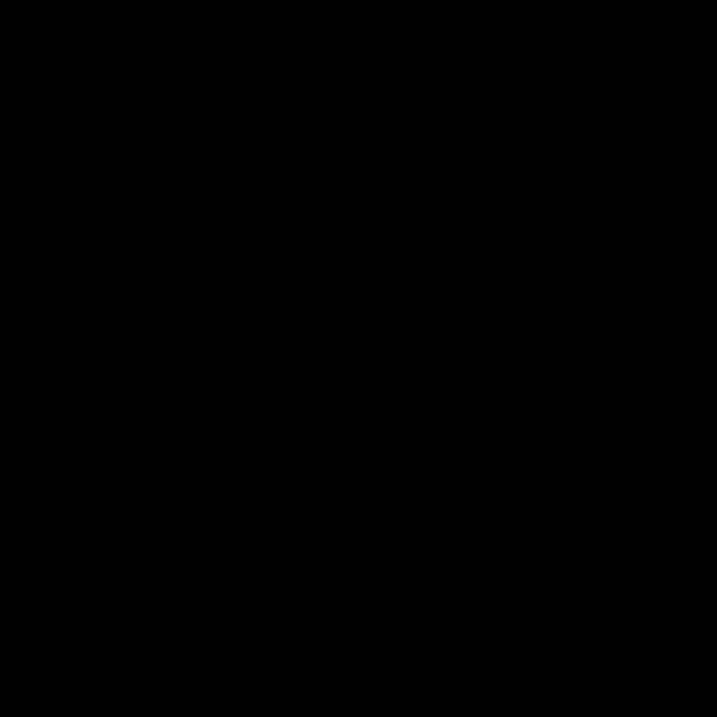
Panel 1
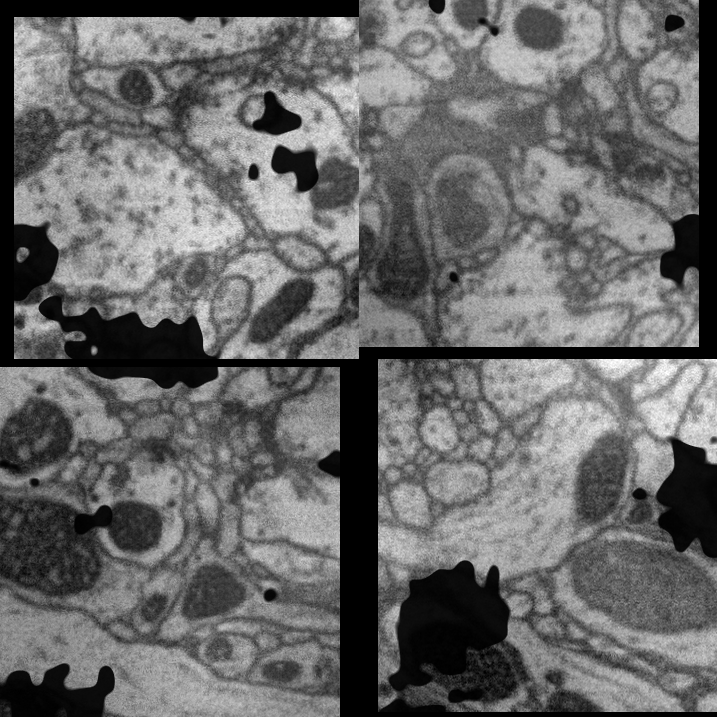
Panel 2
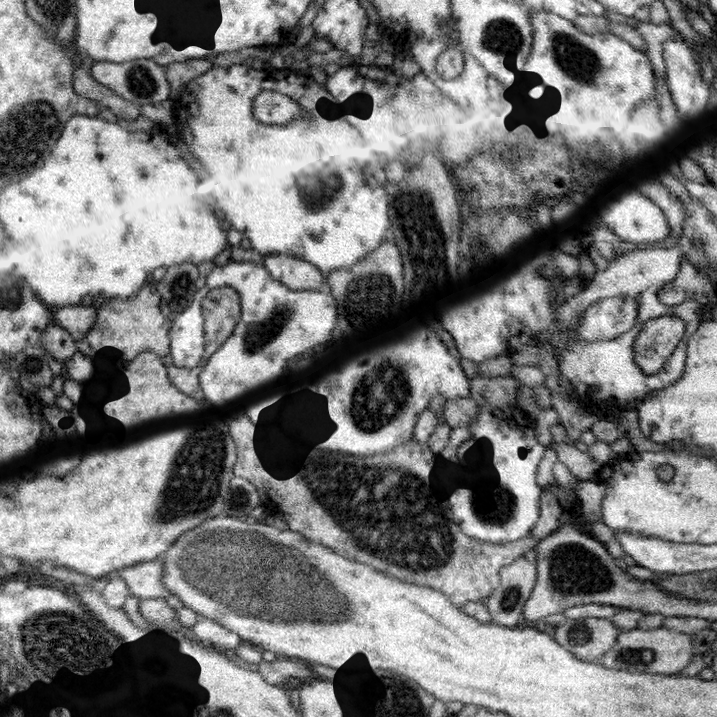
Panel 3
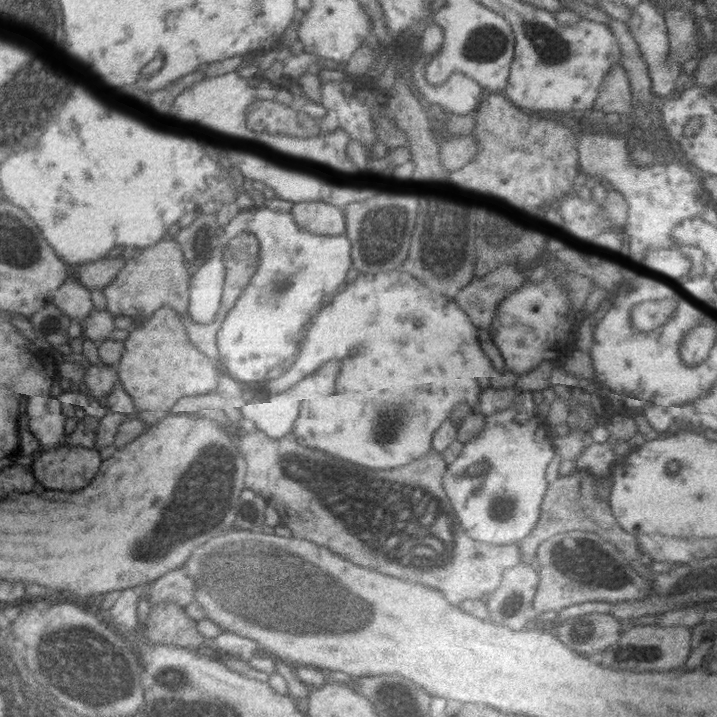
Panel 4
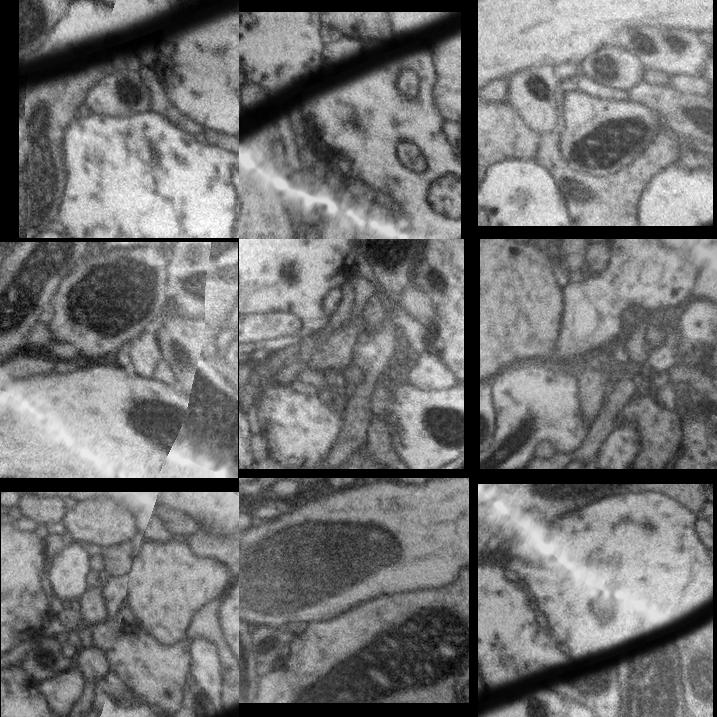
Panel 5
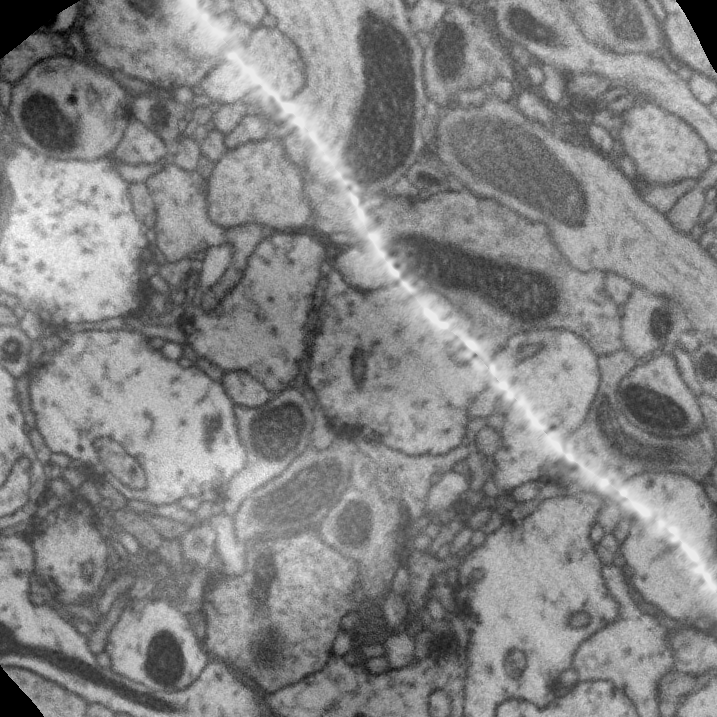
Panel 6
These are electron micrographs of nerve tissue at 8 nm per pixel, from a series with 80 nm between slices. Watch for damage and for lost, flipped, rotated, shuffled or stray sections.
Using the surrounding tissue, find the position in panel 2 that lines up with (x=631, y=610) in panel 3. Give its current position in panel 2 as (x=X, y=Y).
(x=271, y=626)

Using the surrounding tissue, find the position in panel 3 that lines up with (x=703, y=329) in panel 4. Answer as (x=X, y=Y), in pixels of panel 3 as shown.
(x=666, y=336)

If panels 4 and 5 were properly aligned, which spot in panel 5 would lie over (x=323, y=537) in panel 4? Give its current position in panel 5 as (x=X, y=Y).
(x=341, y=625)

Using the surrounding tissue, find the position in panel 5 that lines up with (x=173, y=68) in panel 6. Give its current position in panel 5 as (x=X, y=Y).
(x=15, y=613)

